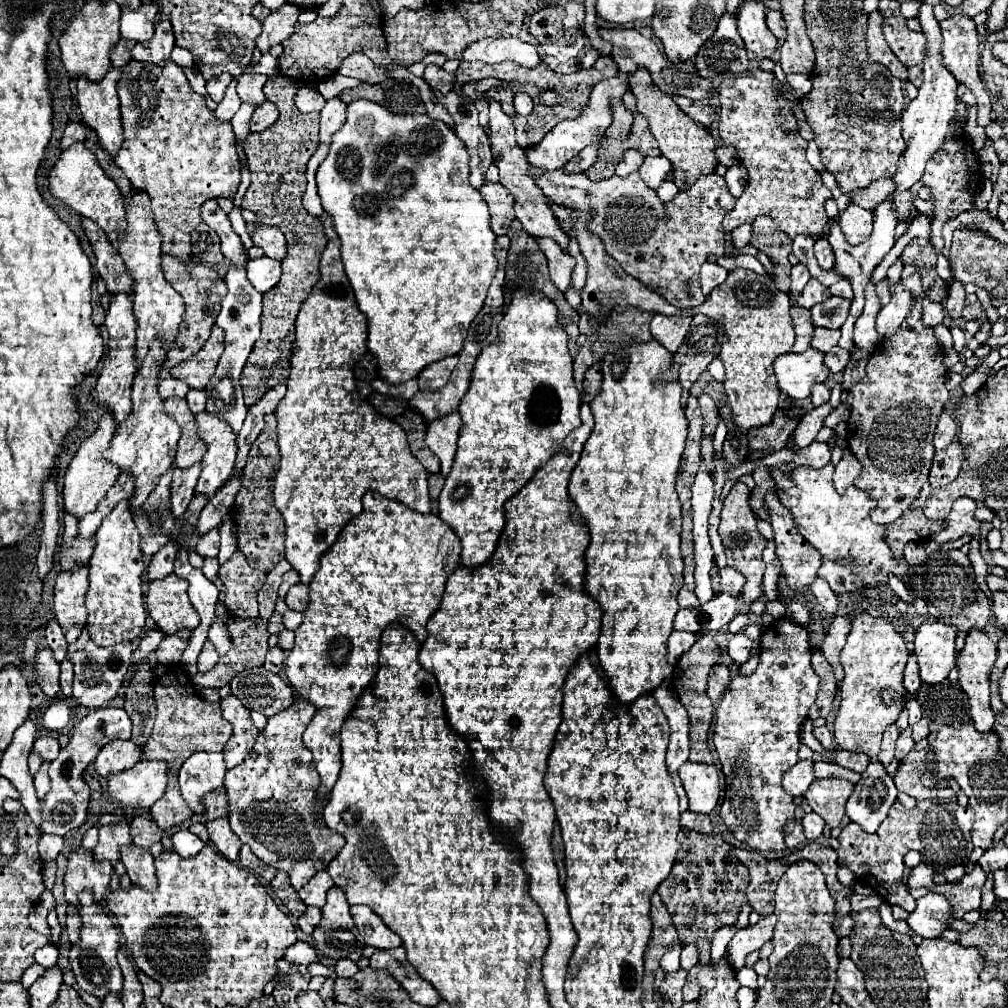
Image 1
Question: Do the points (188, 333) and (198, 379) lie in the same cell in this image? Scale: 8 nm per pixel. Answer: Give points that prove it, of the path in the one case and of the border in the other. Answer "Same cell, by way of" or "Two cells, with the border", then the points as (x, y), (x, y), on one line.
Two cells, with the border (169, 376), (171, 368), (190, 358), (203, 348), (211, 335), (212, 327), (216, 323)

